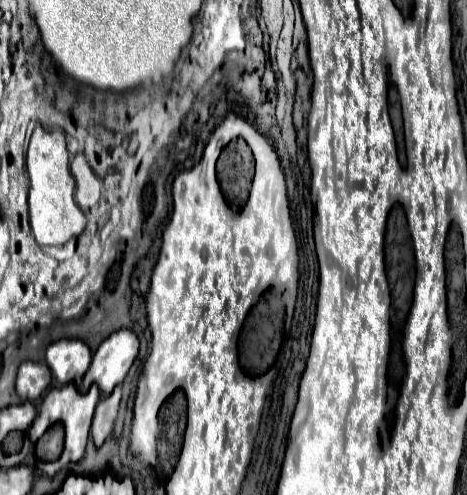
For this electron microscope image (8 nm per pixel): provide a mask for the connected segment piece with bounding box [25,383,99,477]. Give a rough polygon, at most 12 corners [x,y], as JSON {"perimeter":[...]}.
{"perimeter":[[73,383],[45,391],[25,437],[35,443],[49,425],[65,429],[57,461],[35,463],[45,475],[85,453],[99,389]]}

